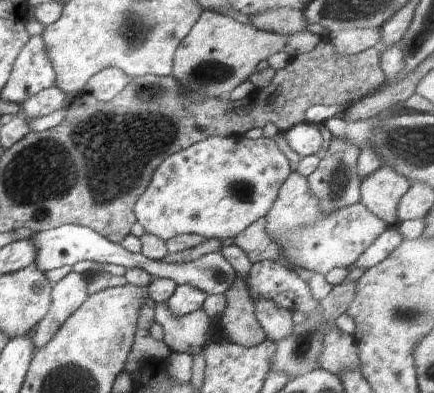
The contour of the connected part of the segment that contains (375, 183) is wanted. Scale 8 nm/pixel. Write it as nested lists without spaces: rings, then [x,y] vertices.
[[[383,165],[371,176],[361,179],[360,202],[387,226],[395,227],[399,223],[398,204],[410,184],[404,176]]]

